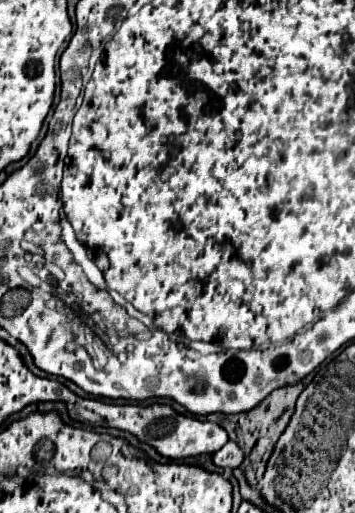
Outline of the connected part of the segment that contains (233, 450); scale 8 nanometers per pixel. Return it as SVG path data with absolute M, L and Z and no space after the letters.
M226 442L218 452L212 454L212 462L220 468L238 468L242 464L242 452L236 442Z

